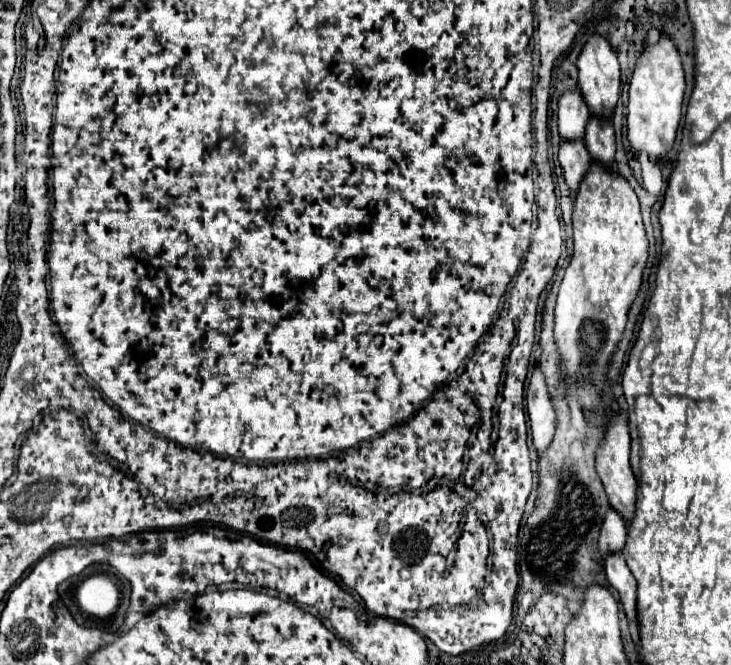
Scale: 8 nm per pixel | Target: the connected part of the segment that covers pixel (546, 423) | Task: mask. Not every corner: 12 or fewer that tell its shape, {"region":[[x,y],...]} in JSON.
{"region":[[533,368],[527,412],[539,454],[551,444],[555,410],[545,376]]}

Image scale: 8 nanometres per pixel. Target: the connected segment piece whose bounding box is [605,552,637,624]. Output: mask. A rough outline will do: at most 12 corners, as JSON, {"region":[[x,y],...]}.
{"region":[[623,552],[605,556],[609,584],[619,592],[627,618],[637,624],[637,582]]}

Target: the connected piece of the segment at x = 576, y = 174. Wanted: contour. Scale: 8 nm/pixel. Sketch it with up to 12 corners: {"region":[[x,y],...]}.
{"region":[[561,140],[557,158],[575,196],[591,156],[583,140]]}

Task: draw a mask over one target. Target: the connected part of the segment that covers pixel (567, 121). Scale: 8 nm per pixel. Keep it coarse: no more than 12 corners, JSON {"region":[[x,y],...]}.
{"region":[[581,90],[559,98],[561,138],[583,138],[591,112]]}

